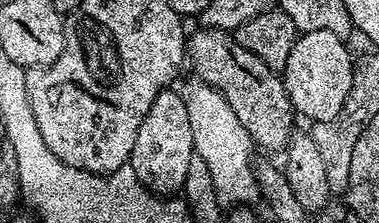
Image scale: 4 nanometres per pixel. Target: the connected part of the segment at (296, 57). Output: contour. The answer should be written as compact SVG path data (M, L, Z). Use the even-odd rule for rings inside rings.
M301 32L295 40L295 48L291 48L291 56L287 56L287 64L283 71L283 81L287 88L287 96L291 100L294 111L310 123L334 122L351 92L351 76L353 75L354 55L349 55L346 39L335 36L335 32Z

